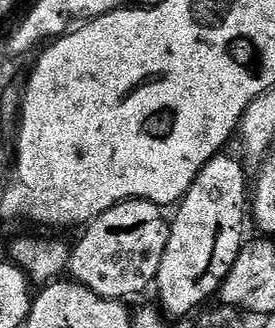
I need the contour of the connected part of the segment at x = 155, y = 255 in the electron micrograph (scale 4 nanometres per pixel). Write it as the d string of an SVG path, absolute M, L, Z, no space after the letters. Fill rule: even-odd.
M127 199L124 203L115 203L93 223L87 224L80 244L75 244L70 260L71 278L107 299L128 301L131 295L140 295L147 287L149 290L158 277L158 269L162 265L162 257L166 253L168 244L170 223L167 218L164 220L164 215L165 212L157 203L151 203L145 199Z

